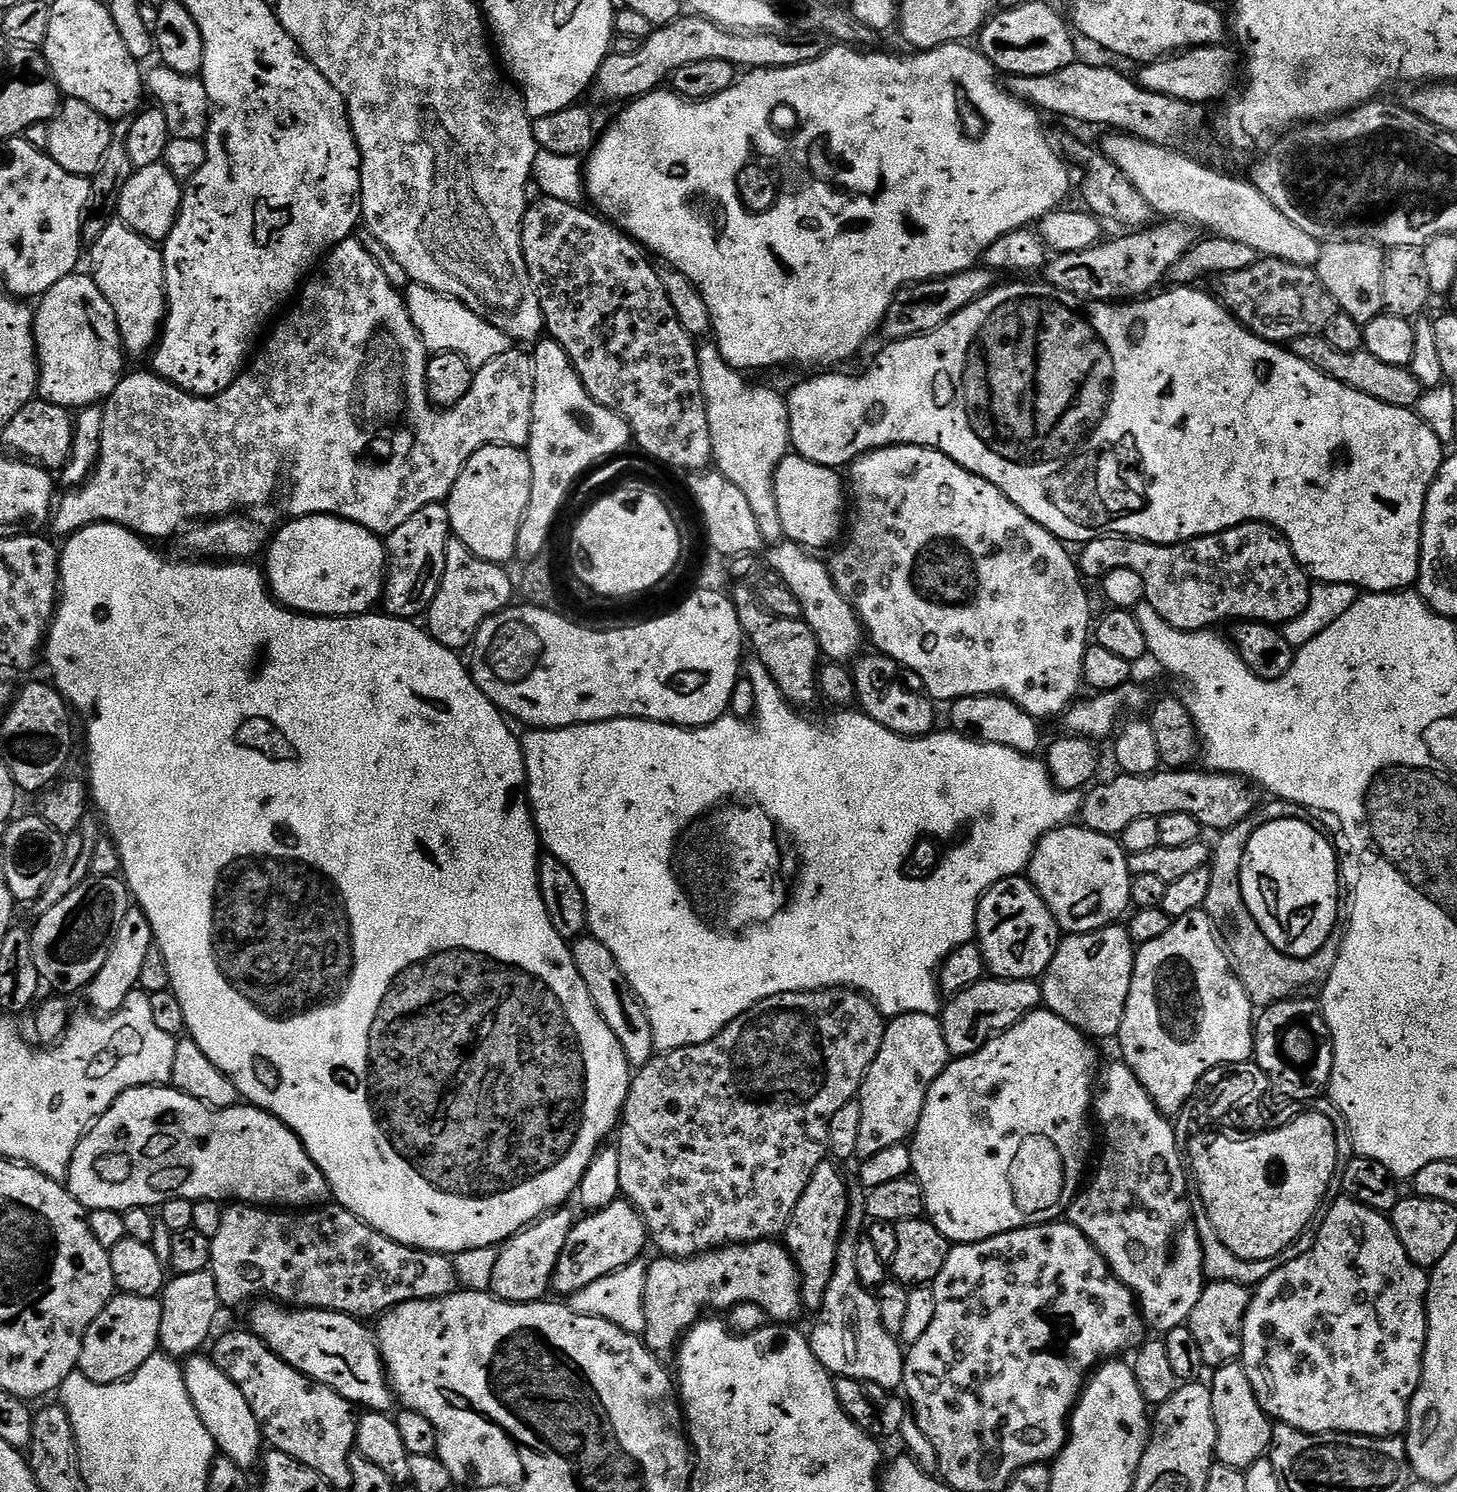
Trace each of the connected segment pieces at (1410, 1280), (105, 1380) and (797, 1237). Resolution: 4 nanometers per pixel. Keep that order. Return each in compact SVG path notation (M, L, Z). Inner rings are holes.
M1351 1198L1333 1200L1327 1208L1323 1213L1324 1221L1323 1216L1319 1221L1321 1224L1312 1249L1302 1254L1302 1258L1285 1259L1280 1268L1270 1274L1270 1278L1255 1285L1244 1323L1242 1363L1246 1370L1246 1378L1250 1378L1250 1386L1254 1386L1254 1394L1264 1413L1273 1421L1294 1426L1299 1432L1311 1432L1313 1436L1321 1436L1324 1432L1345 1432L1351 1436L1396 1438L1408 1427L1408 1411L1422 1378L1428 1337L1429 1273L1419 1268L1406 1254L1402 1242L1398 1242L1398 1234L1391 1219L1385 1213Z
M117 1294L104 1307L102 1314L94 1318L90 1330L86 1330L78 1371L90 1378L90 1382L99 1384L116 1384L119 1380L126 1380L144 1367L146 1358L157 1355L161 1330L162 1306L157 1297Z
M812 1179L802 1190L798 1206L788 1220L788 1229L782 1233L782 1243L787 1248L792 1261L800 1272L800 1299L803 1307L819 1313L826 1298L826 1286L834 1274L834 1266L840 1249L840 1239L844 1237L844 1227L848 1221L848 1186L845 1180Z

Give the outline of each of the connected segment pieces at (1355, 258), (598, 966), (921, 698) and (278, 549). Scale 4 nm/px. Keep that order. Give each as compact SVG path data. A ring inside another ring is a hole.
M1351 240L1341 244L1328 242L1320 249L1320 260L1314 267L1322 286L1326 286L1326 290L1334 298L1337 309L1350 314L1354 322L1366 325L1384 312L1382 270L1385 255L1385 249L1362 240Z
M591 934L579 937L571 945L571 950L574 966L578 966L578 974L582 974L582 982L586 982L586 990L590 990L594 1006L598 1006L602 1018L606 1018L606 1026L614 1030L614 1038L622 1042L622 1050L629 1064L636 1070L646 1067L656 1052L650 1018L646 1014L644 1004L636 997L626 974L622 974L614 954L610 954L607 946L598 942Z
M879 654L871 655L861 655L855 661L856 668L851 669L852 680L856 684L856 701L859 711L874 722L878 722L878 726L886 726L886 730L899 736L930 735L937 727L937 705L923 691L911 692L900 684L888 684L888 667L890 667L888 657Z
M298 516L287 522L274 532L266 548L266 579L279 603L310 616L363 616L381 603L386 575L386 544L381 537L340 516Z

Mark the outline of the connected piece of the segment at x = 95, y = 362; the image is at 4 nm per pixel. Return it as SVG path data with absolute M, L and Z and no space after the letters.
M80 275L54 282L54 286L39 297L37 304L40 305L35 305L32 322L40 365L39 399L69 410L103 405L108 396L114 394L126 361L114 306L106 302L106 294L98 290L91 275Z

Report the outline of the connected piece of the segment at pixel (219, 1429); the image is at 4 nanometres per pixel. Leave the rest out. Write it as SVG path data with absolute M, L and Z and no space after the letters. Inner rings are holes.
M207 1355L187 1357L183 1364L182 1375L190 1402L194 1402L194 1410L198 1410L198 1418L202 1418L202 1426L206 1426L214 1438L217 1449L239 1468L252 1470L255 1464L257 1467L262 1456L260 1423L258 1418L254 1418L254 1410L250 1410L250 1402L242 1398L242 1390L238 1390L238 1386L234 1386L234 1382L230 1382L230 1378L226 1378L226 1374L222 1374L222 1370L218 1370L218 1366Z

